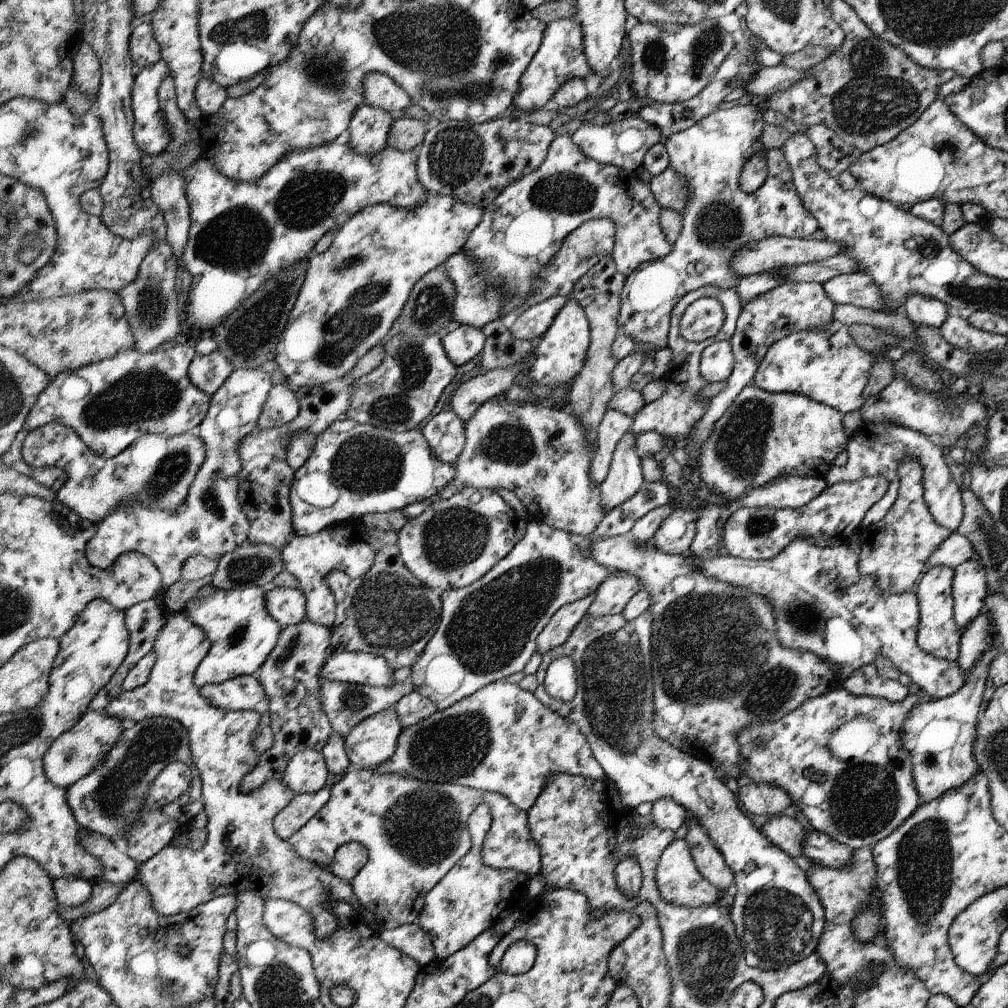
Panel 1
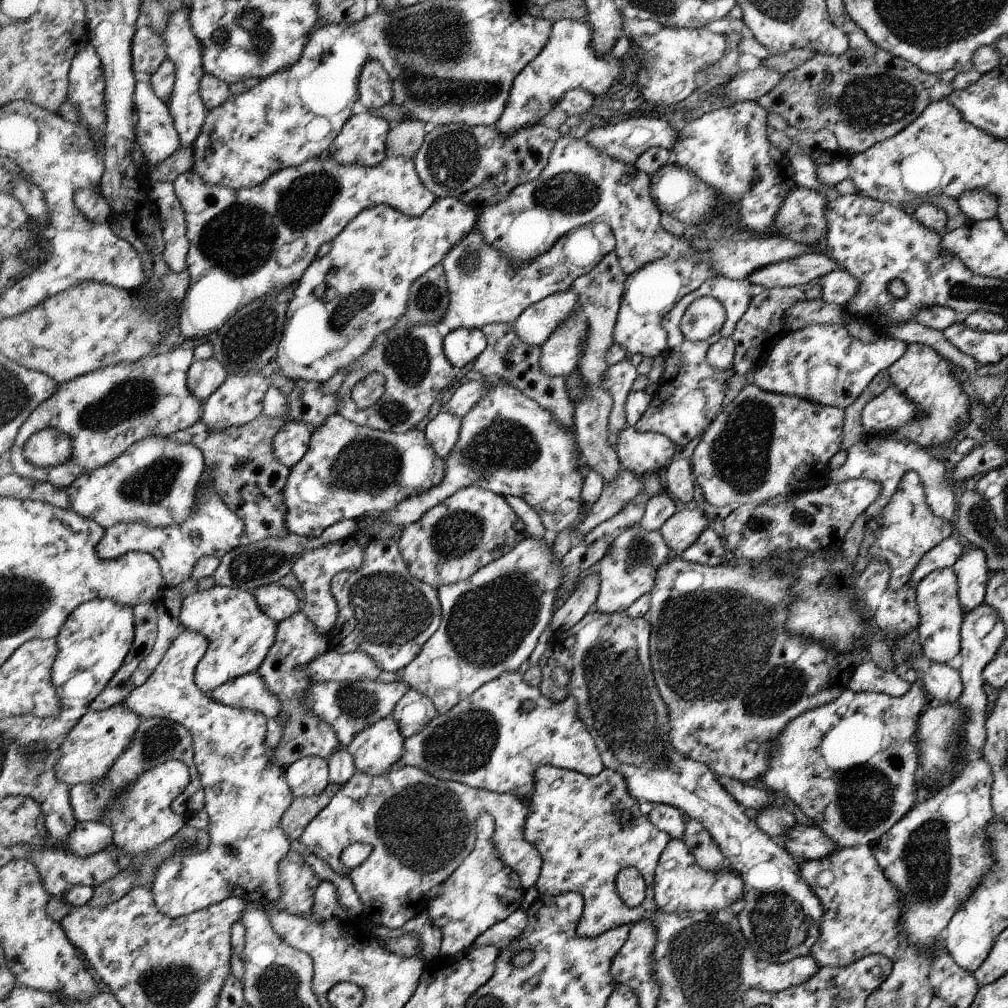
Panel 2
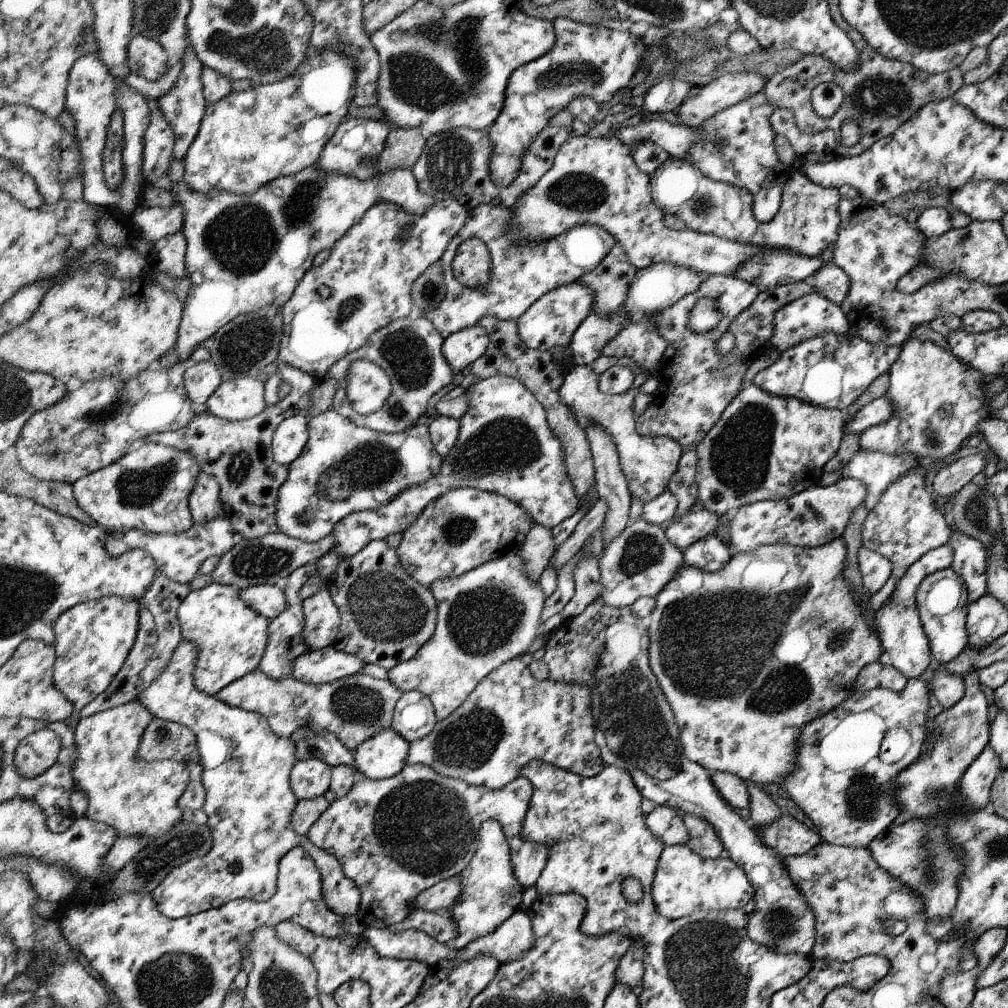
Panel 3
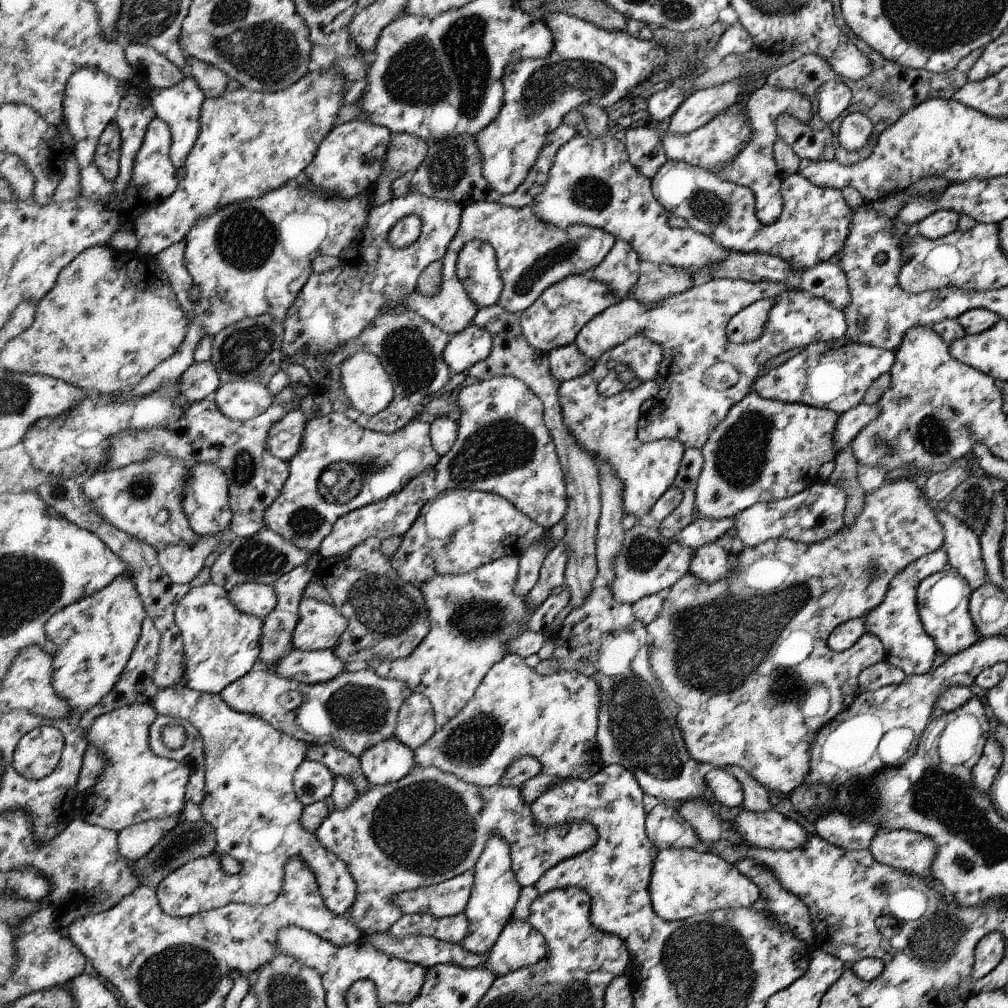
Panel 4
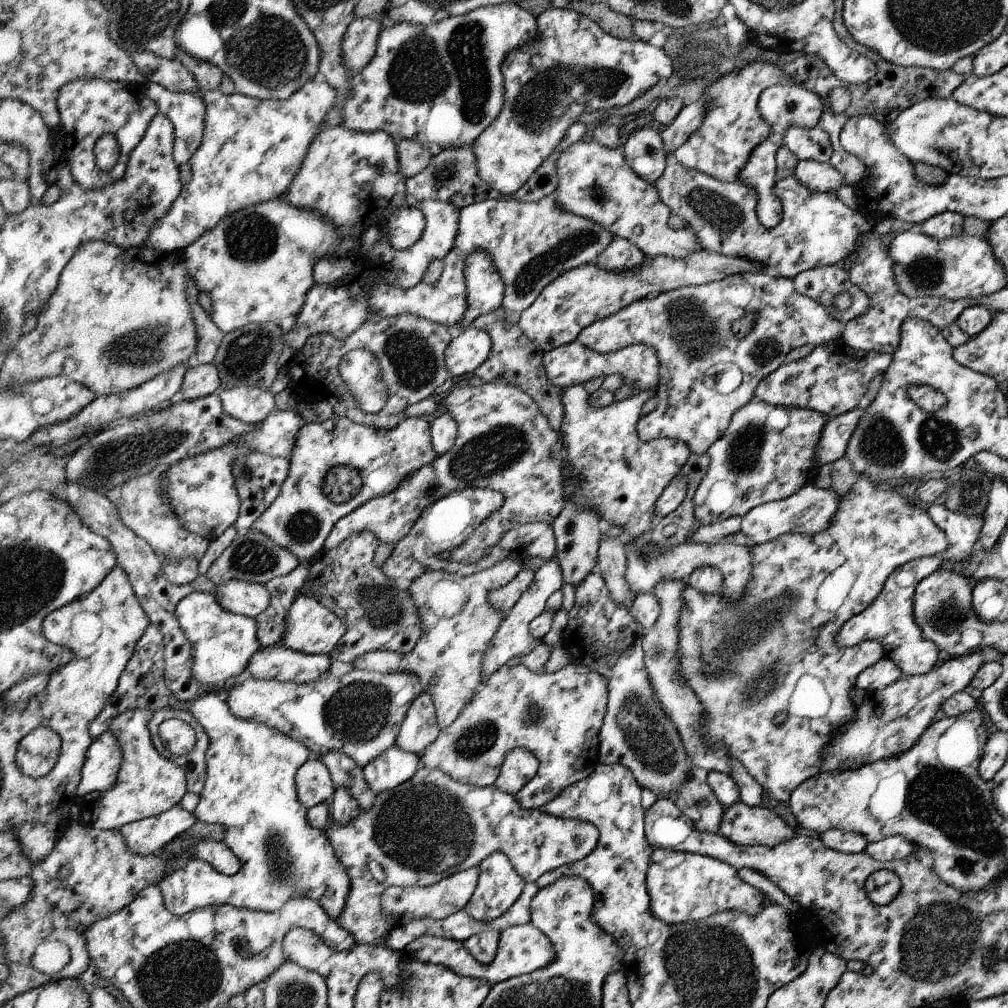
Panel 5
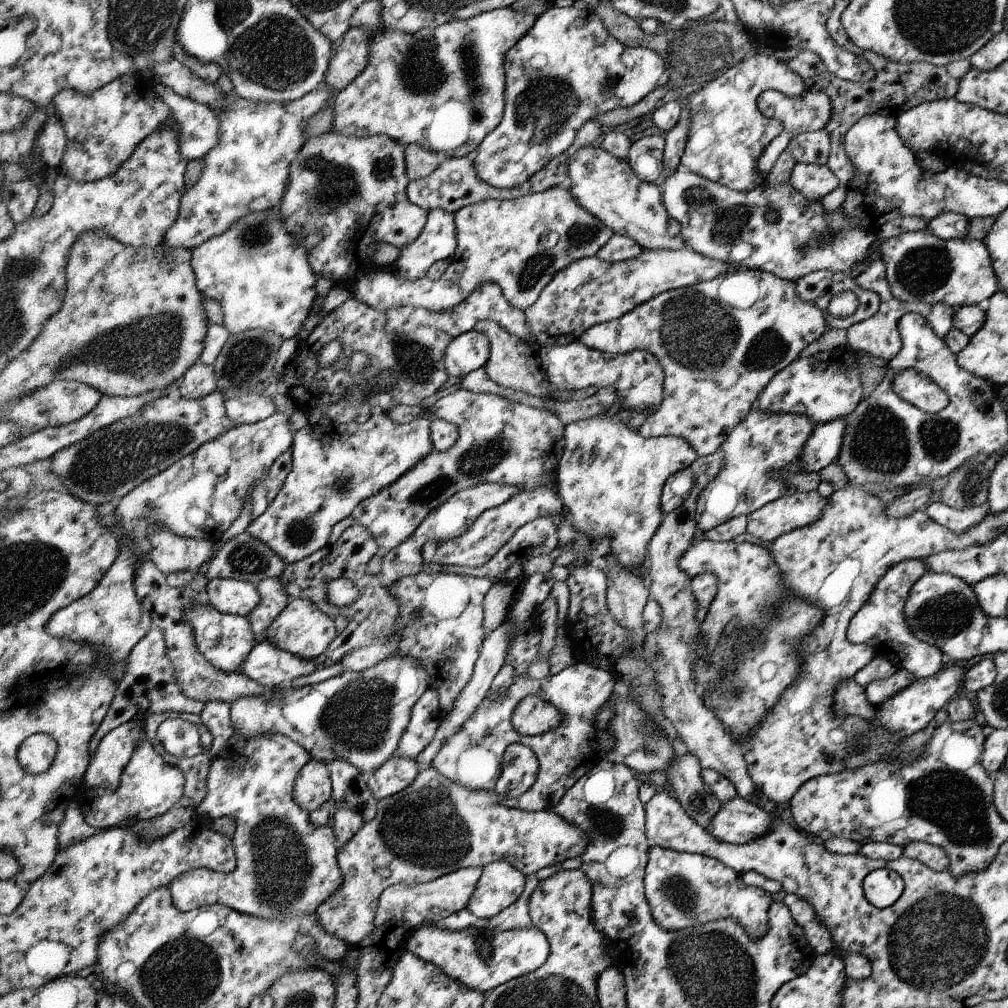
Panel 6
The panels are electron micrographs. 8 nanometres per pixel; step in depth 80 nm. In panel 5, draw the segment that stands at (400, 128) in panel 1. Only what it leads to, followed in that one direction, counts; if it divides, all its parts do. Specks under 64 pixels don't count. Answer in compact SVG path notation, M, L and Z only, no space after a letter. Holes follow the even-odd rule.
M404 138L398 144L398 158L400 158L400 172L404 178L412 178L424 171L431 164L434 150L416 142Z

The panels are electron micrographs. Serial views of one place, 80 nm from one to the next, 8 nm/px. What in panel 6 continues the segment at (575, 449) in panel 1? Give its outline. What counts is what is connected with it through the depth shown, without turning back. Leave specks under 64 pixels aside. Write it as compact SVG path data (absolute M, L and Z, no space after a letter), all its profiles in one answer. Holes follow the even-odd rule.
M464 388L454 390L448 396L438 400L434 406L425 411L423 416L431 418L438 416L458 426L459 439L455 447L446 452L434 450L427 459L424 459L414 469L405 474L397 483L364 500L352 512L351 516L335 525L334 531L331 533L331 544L337 543L349 527L363 525L375 537L376 544L379 545L381 552L392 551L394 548L400 547L404 540L411 539L416 533L416 528L419 528L420 524L423 524L424 520L433 511L436 511L436 508L440 508L440 504L444 504L450 495L473 488L478 483L516 486L518 488L516 496L512 496L511 500L503 503L500 507L485 511L462 536L456 538L456 540L448 540L448 542L431 542L424 548L423 557L435 564L478 568L487 564L490 558L495 556L498 550L512 538L514 532L528 524L528 522L532 522L540 516L563 514L564 504L557 490L557 474L554 474L554 470L557 470L559 460L564 453L563 432L566 427L558 416L544 409L514 402L498 394L471 392L470 390L464 390Z

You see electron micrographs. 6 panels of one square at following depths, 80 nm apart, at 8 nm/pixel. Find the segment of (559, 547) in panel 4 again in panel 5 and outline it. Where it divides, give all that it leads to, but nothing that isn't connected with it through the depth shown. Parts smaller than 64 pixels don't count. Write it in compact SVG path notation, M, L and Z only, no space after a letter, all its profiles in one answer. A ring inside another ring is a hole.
M556 556L546 559L546 562L536 572L530 588L522 594L520 600L516 602L512 610L507 613L503 623L500 624L499 631L496 632L495 638L492 639L492 644L488 646L487 655L484 656L481 687L492 678L494 672L498 672L509 660L516 656L520 657L530 654L540 644L541 640L533 638L532 634L530 634L529 625L545 610L548 598L557 590L562 589L564 583L562 568L560 568L560 564L556 562L558 561L556 559Z

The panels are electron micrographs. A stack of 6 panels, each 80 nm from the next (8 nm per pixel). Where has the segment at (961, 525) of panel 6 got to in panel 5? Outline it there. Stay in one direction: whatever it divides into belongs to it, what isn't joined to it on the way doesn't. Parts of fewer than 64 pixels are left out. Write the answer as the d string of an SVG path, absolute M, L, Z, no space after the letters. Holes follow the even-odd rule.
M935 503L930 506L929 513L932 521L947 534L948 549L944 553L947 562L954 566L958 562L968 562L982 534L984 517L950 512L946 505Z

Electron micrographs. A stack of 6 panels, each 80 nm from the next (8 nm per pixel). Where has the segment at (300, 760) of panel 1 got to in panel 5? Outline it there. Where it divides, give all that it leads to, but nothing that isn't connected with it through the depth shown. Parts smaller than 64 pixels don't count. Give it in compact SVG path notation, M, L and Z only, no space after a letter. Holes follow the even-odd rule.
M315 757L299 769L295 783L298 785L299 802L307 810L335 795L335 786L332 786L328 770L327 766Z

